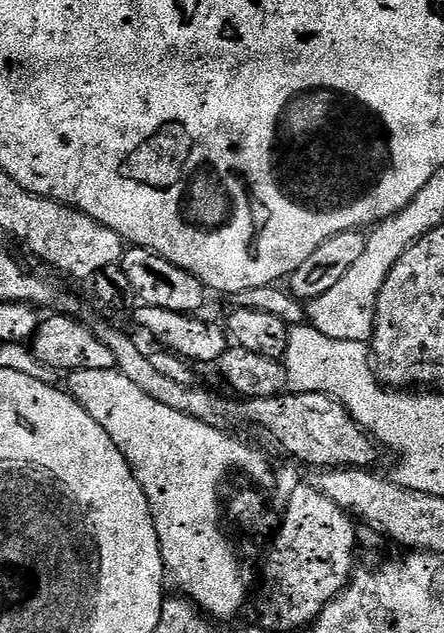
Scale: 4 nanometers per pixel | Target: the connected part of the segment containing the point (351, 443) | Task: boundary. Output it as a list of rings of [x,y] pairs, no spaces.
[[[93,313],[84,315],[83,321],[113,352],[116,368],[127,375],[131,383],[135,383],[141,391],[147,391],[147,395],[151,395],[153,399],[175,407],[175,411],[183,411],[183,415],[191,415],[216,429],[233,427],[229,425],[254,425],[255,428],[270,433],[291,456],[298,457],[305,465],[369,469],[377,461],[377,442],[349,414],[347,407],[343,407],[343,403],[339,403],[331,395],[286,391],[273,397],[242,399],[236,395],[224,397],[223,394],[212,393],[209,389],[197,389],[198,387],[177,383],[170,376],[162,375],[153,365],[152,356],[148,352],[145,354],[119,326],[112,325]]]

